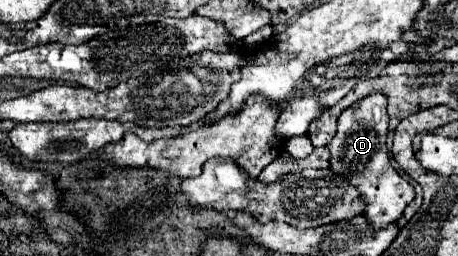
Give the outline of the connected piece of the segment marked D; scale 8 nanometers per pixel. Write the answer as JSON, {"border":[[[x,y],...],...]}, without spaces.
{"border":[[[372,93],[346,109],[338,119],[338,133],[330,141],[328,149],[332,153],[330,169],[342,173],[368,201],[364,217],[374,225],[374,229],[396,223],[402,217],[406,205],[414,199],[414,187],[400,177],[400,173],[392,167],[386,135],[388,135],[388,113],[386,113],[386,97],[380,93]]]}

